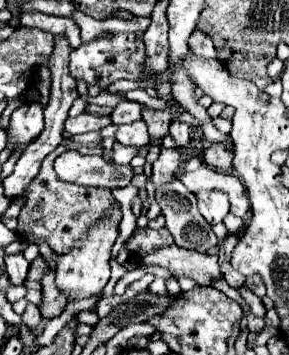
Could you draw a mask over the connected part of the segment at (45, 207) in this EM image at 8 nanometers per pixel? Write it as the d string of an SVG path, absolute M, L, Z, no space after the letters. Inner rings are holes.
M64 141L58 149L54 149L40 167L40 173L34 177L32 185L28 185L26 189L26 203L20 211L18 217L18 235L22 239L26 239L28 243L32 243L34 239L44 239L58 255L68 253L70 245L74 245L74 241L78 241L78 235L82 235L98 217L102 217L102 213L106 209L110 209L110 203L114 201L112 193L108 189L100 189L100 187L82 187L76 183L68 183L58 179L56 171L54 171L54 161L58 155L66 153L66 151L78 151L78 153L100 153L102 149L98 145L80 145L74 141Z

